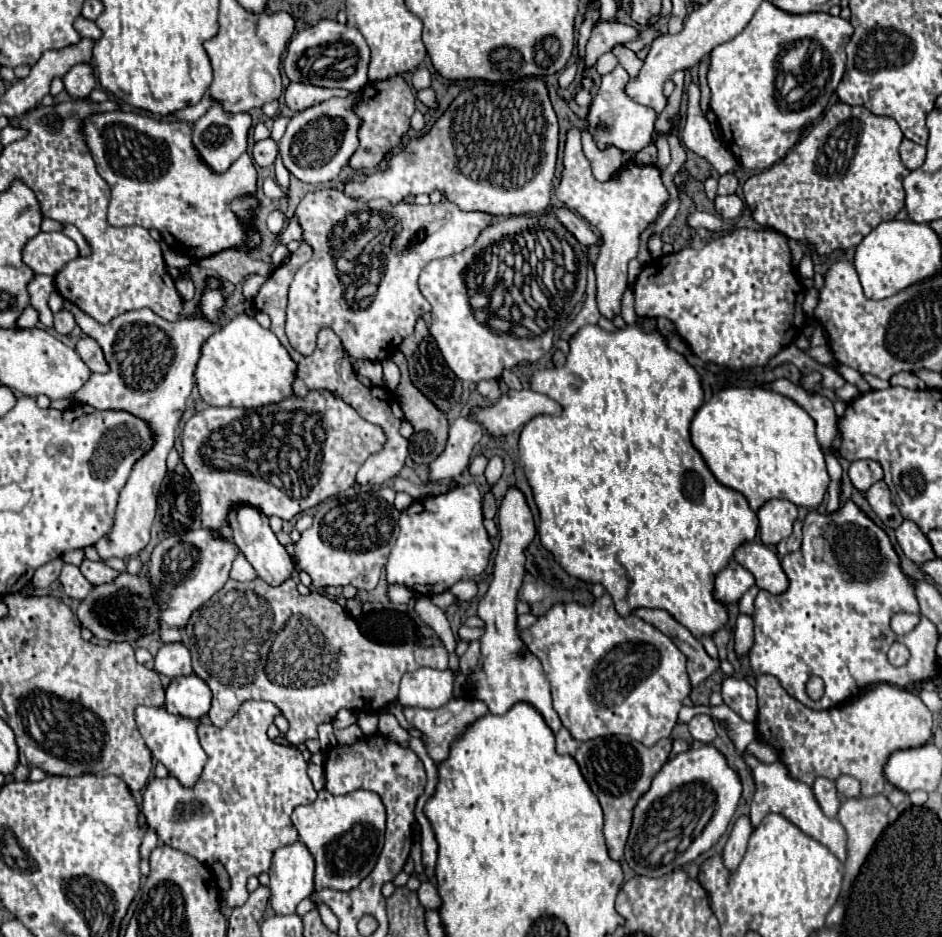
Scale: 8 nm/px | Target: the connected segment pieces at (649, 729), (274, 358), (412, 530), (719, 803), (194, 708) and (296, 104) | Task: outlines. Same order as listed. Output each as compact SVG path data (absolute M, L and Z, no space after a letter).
M603 593L593 605L557 603L539 617L535 625L523 629L521 637L527 649L539 657L545 677L551 683L555 711L577 741L589 741L603 735L629 735L645 747L653 747L659 739L671 735L681 703L691 693L685 669L687 659L683 659L683 653L675 643L653 625L635 615L621 617L615 611L609 593Z
M243 313L207 337L195 369L195 383L201 399L207 405L249 409L291 397L295 369L297 365L279 343L279 339L269 329L263 329L253 317Z
M473 483L457 485L443 495L419 499L401 511L399 537L385 565L387 581L433 597L461 579L481 575L489 565L491 551L493 545L483 525L479 489Z
M713 745L691 747L663 765L651 789L633 811L633 827L625 847L627 865L643 877L663 877L701 853L709 851L725 833L739 797L741 779Z
M197 675L175 677L167 687L165 709L199 723L199 719L211 709L211 689Z
M291 83L285 91L285 103L293 113L297 113L311 105L323 103L331 97L347 97L347 95L349 93L343 89L325 89L325 87L305 85L305 83Z

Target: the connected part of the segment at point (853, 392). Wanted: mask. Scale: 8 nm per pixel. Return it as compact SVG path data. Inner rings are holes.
M845 383L845 385L843 385L841 389L837 389L835 393L837 393L837 397L839 397L843 403L851 403L851 399L857 399L857 397L859 397L857 387L851 385L851 383Z

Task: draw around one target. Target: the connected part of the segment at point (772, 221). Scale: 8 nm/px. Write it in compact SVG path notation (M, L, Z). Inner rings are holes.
M837 101L823 115L823 119L773 167L753 175L743 185L745 203L753 211L753 219L763 227L775 227L783 235L801 241L803 245L815 245L819 253L831 253L835 249L851 249L861 243L879 223L895 219L905 205L903 177L909 169L901 163L899 145L903 133L895 119L885 115L873 115L859 105L847 105Z

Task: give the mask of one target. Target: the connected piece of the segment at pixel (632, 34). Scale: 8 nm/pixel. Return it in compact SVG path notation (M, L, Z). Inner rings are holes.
M599 21L593 31L591 37L587 41L587 55L585 55L585 63L587 65L595 65L597 57L611 51L613 45L617 43L629 43L635 41L639 37L639 29L625 25L625 23L609 23L609 21Z

